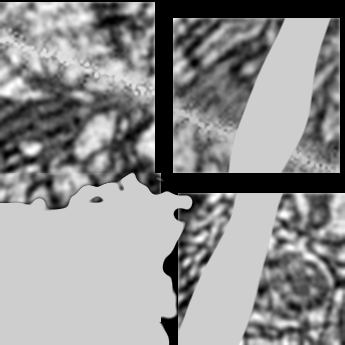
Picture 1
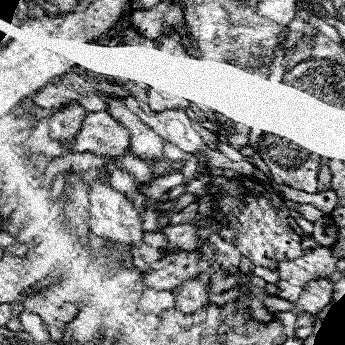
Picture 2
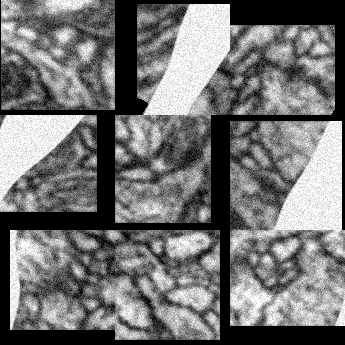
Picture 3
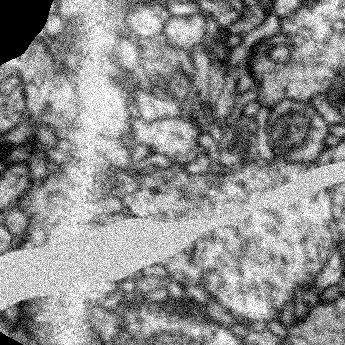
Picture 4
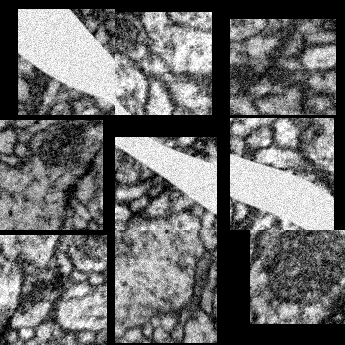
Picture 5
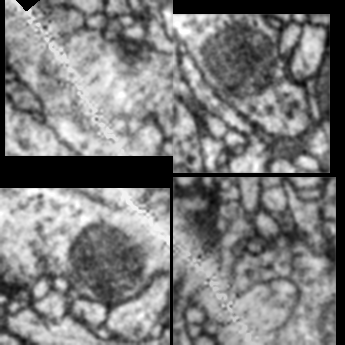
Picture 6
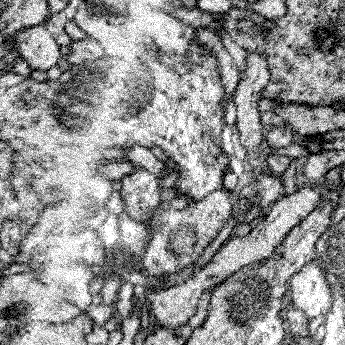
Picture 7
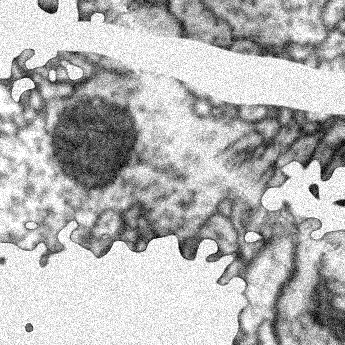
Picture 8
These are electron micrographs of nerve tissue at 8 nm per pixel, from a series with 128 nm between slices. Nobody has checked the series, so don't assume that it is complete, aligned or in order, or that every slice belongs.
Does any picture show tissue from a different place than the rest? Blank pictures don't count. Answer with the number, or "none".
none

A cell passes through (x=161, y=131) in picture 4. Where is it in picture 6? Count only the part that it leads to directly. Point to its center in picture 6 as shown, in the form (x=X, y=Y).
(x=147, y=140)

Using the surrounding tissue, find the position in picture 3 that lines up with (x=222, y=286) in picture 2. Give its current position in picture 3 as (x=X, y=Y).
(x=277, y=187)

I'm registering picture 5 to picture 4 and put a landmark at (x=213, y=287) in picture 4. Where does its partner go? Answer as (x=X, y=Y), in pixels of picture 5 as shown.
(x=192, y=271)

